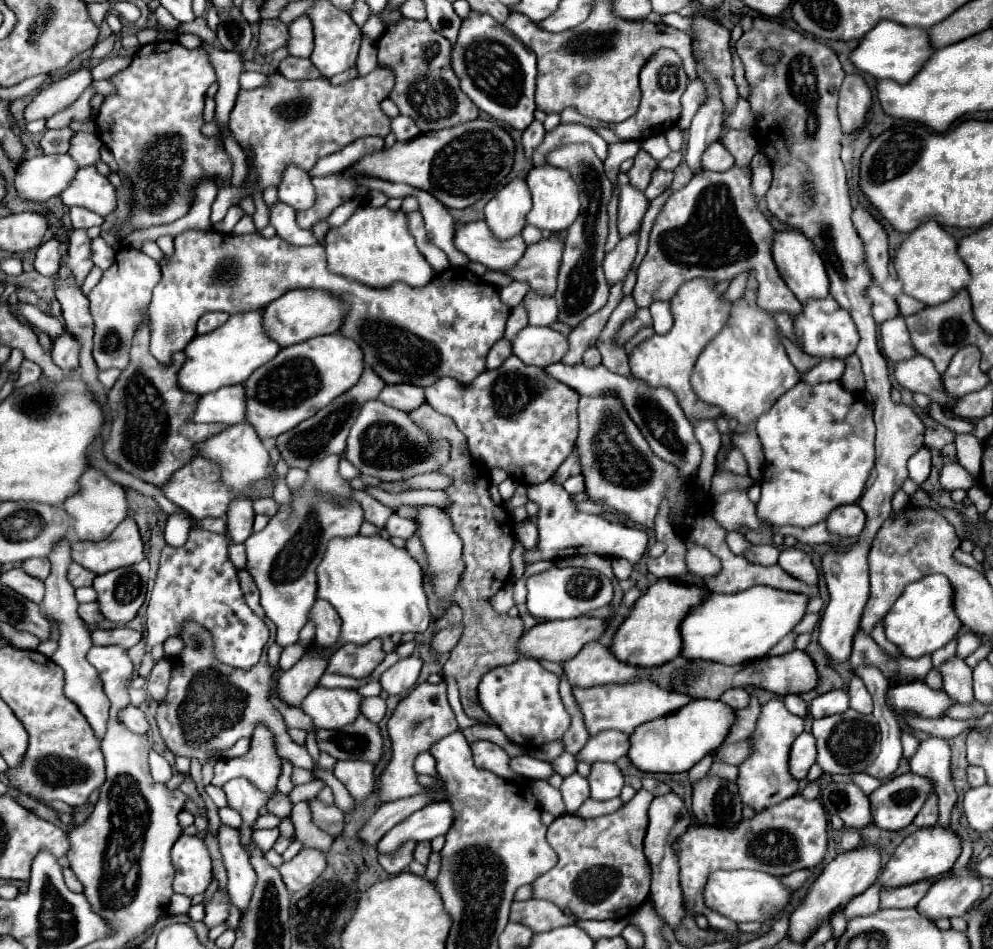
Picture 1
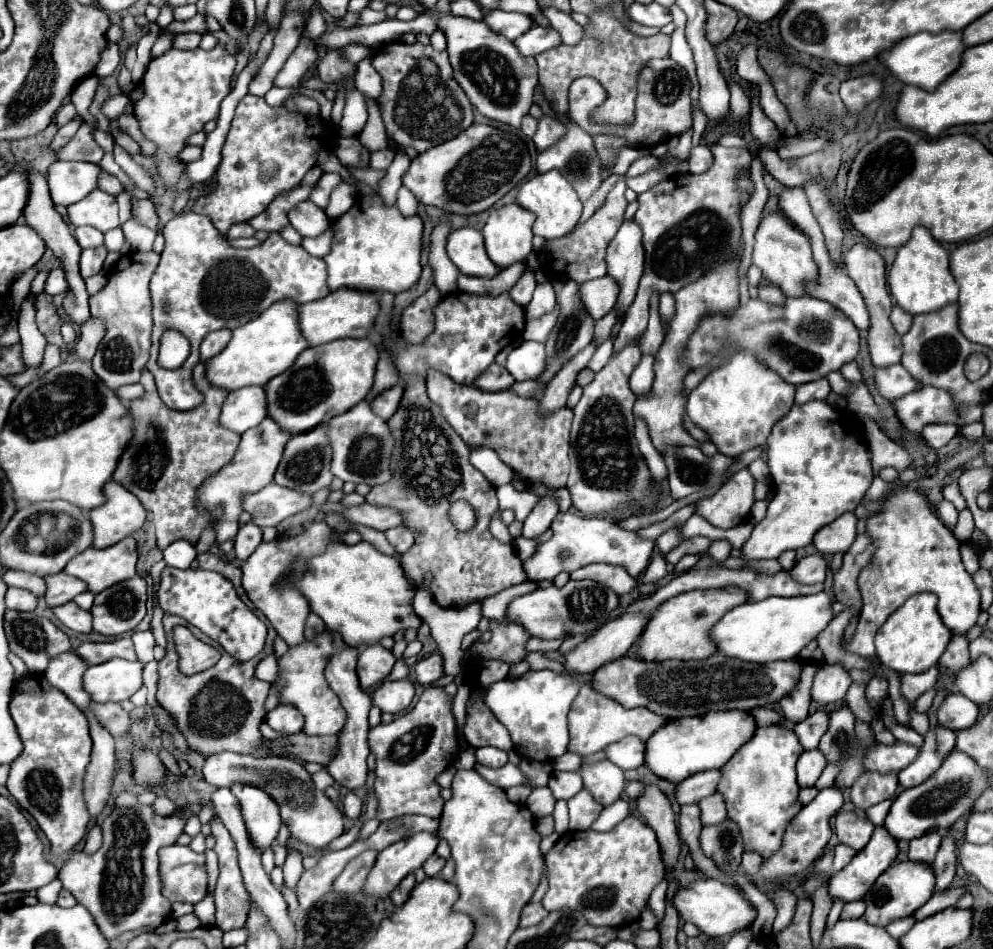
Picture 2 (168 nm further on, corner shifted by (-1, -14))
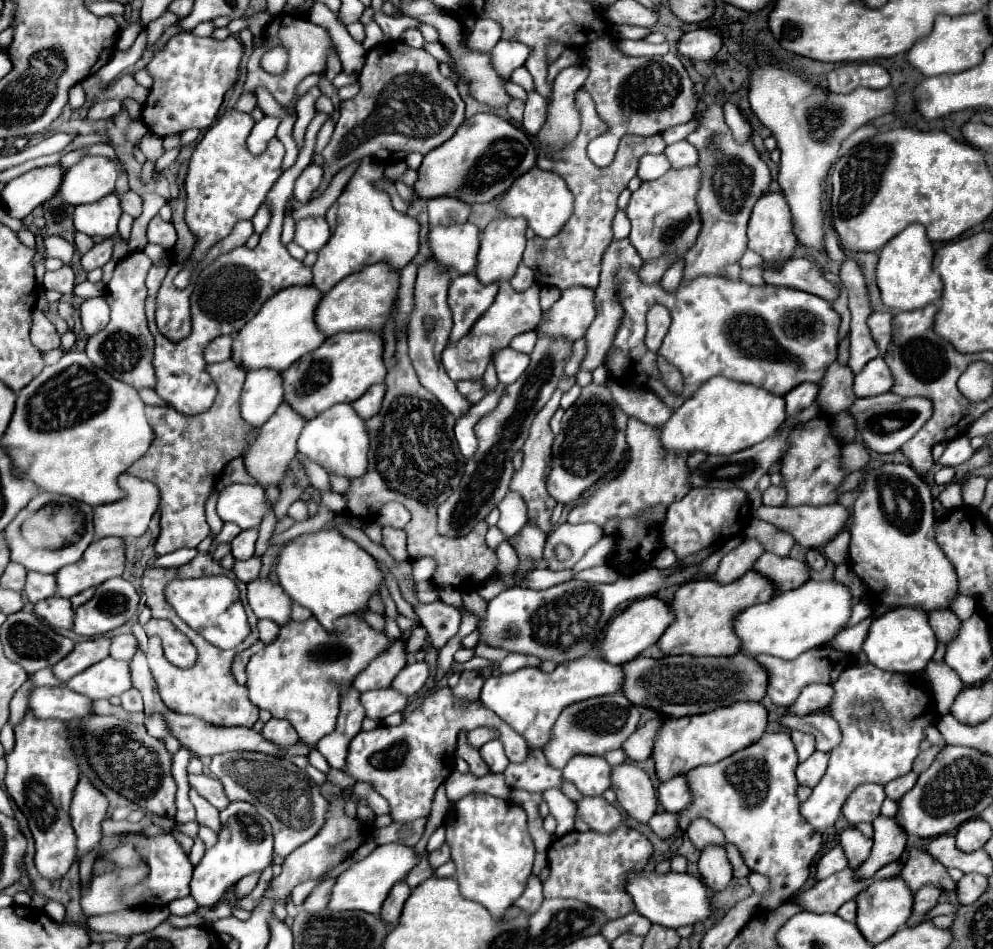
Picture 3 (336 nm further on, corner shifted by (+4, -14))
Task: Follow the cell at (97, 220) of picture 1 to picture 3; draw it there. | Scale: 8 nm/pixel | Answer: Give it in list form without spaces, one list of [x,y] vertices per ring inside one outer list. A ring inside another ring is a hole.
[[[77,232],[75,234],[75,246],[77,246],[77,250],[81,252],[81,254],[87,254],[91,248],[93,248],[93,240],[91,240],[91,236],[87,236],[87,234],[83,234],[83,232]]]

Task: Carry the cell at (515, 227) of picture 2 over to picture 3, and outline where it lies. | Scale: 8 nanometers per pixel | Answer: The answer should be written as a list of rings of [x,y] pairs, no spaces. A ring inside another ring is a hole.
[[[501,216],[483,230],[475,266],[481,284],[511,280],[525,250],[525,228],[525,220]]]

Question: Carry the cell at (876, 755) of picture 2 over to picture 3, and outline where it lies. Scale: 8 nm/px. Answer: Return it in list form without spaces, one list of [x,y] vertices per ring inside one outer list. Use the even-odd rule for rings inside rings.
[[[873,664],[849,666],[841,674],[841,678],[835,680],[831,686],[835,690],[835,696],[829,704],[829,714],[839,722],[841,742],[839,742],[839,746],[835,746],[831,750],[831,760],[829,760],[829,768],[827,768],[825,776],[813,788],[813,794],[809,796],[809,800],[805,804],[801,804],[803,818],[809,824],[817,826],[819,832],[825,832],[831,824],[837,822],[843,802],[849,798],[849,794],[857,786],[861,786],[861,784],[885,786],[893,778],[899,778],[899,776],[911,772],[913,760],[919,754],[919,744],[921,744],[921,740],[925,740],[925,728],[935,724],[935,720],[937,720],[937,716],[929,716],[929,714],[939,714],[925,680],[921,680],[919,676],[907,678],[903,674],[885,672],[885,670],[875,668]]]

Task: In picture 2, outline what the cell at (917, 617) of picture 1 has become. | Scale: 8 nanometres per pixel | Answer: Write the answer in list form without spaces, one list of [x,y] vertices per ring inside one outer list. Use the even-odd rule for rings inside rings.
[[[930,592],[916,594],[900,606],[886,624],[880,626],[876,634],[876,654],[880,662],[896,672],[926,672],[928,668],[936,666],[938,658],[946,652],[946,646],[950,644],[952,632],[944,626],[940,614],[936,612],[938,596]]]

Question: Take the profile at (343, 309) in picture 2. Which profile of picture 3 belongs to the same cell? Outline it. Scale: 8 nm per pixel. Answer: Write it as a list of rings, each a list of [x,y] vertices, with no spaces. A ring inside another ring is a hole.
[[[377,262],[361,272],[355,272],[335,284],[319,302],[315,312],[315,322],[319,330],[327,336],[337,332],[357,332],[357,330],[381,330],[389,322],[399,290],[399,270],[391,268],[387,262]]]

